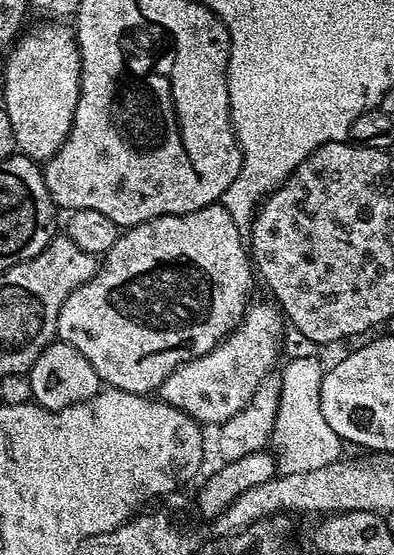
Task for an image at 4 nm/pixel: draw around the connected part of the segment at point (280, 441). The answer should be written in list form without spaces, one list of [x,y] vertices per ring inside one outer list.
[[[300,355],[281,368],[279,405],[269,446],[277,460],[279,474],[305,474],[330,466],[341,458],[344,442],[331,430],[321,407],[321,381],[325,365],[312,355]]]

